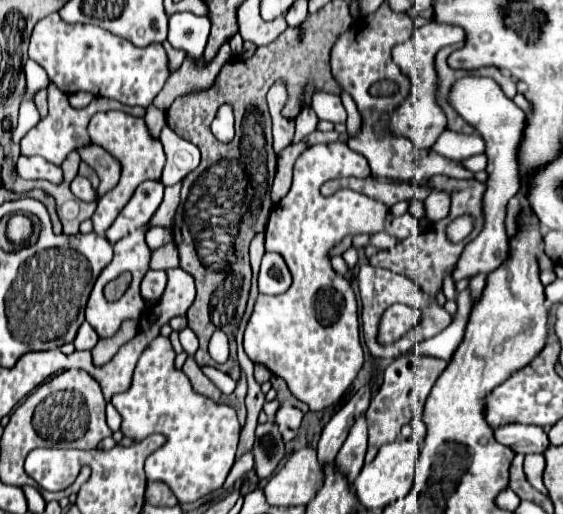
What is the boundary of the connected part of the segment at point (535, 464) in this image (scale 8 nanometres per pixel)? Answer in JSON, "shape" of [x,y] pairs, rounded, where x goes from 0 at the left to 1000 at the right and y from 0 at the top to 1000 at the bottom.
{"shape":[[[933,885],[933,924],[936,936],[961,959],[972,959],[961,928],[964,928],[964,912],[968,912],[968,893],[964,885]]]}

